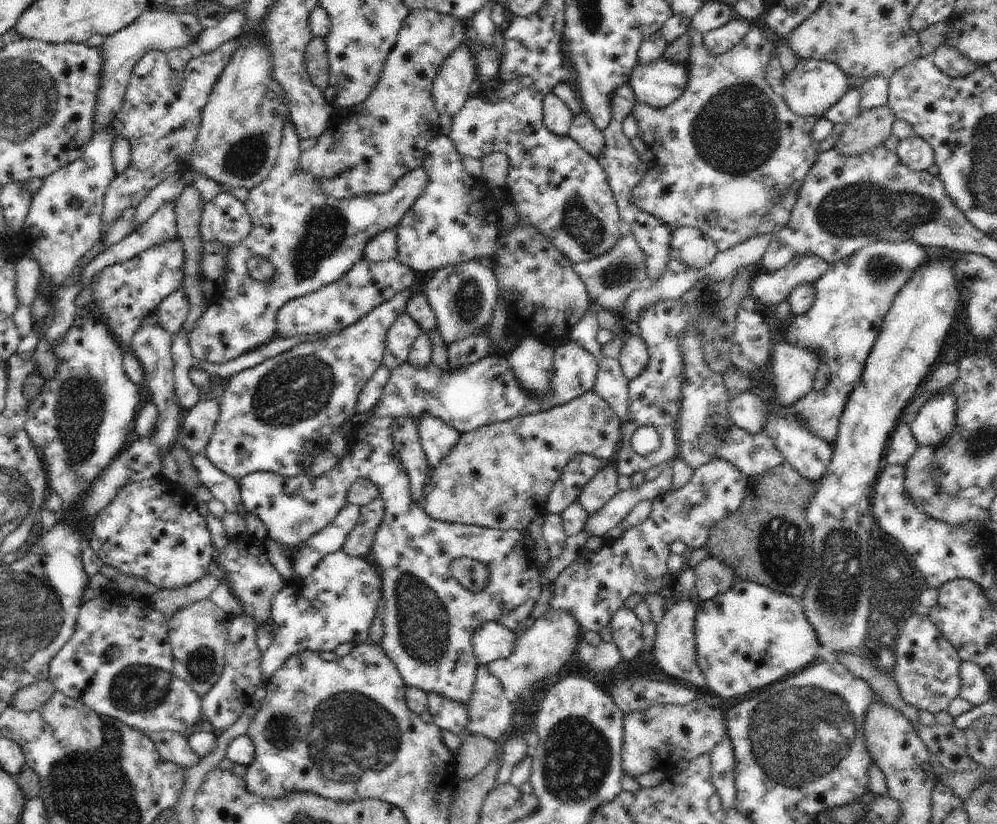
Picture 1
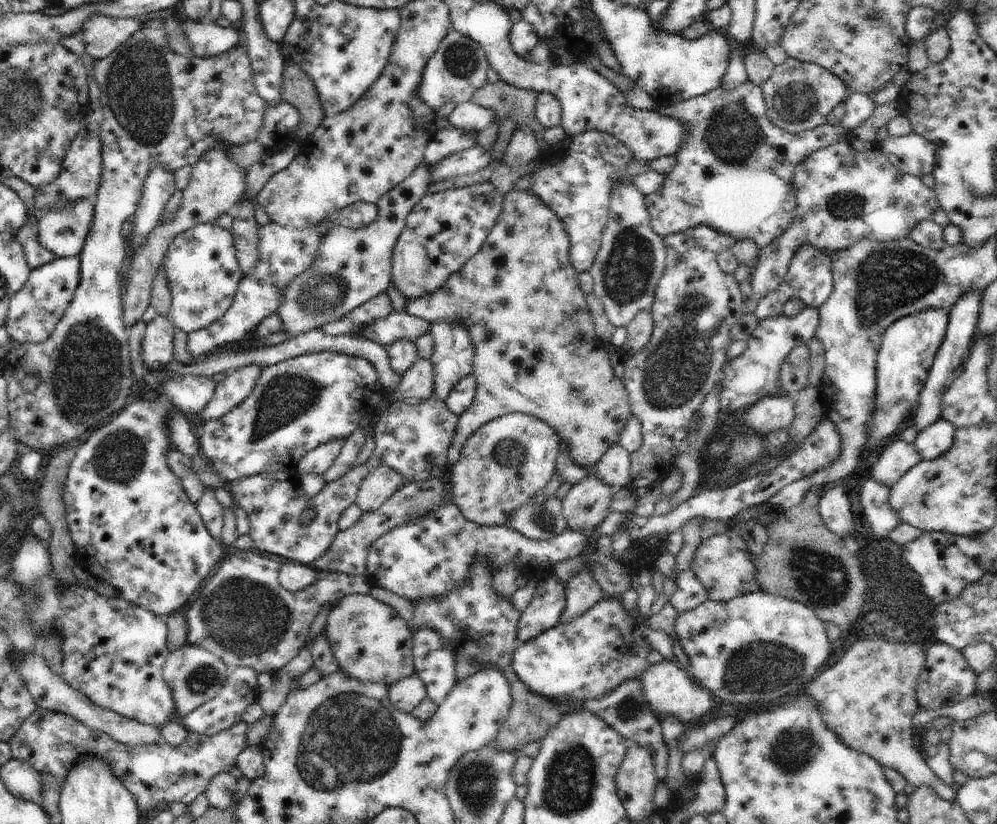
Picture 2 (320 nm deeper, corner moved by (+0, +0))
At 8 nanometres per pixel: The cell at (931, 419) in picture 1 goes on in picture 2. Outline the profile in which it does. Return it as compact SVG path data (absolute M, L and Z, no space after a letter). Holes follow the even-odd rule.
M938 418L932 426L918 433L913 444L921 460L935 460L940 454L944 454L952 446L956 430L952 422Z

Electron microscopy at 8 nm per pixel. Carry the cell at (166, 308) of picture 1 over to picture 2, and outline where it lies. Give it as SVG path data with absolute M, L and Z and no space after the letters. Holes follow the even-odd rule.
M156 316L147 323L146 334L142 340L142 362L150 371L165 368L173 362L174 330L166 316Z

